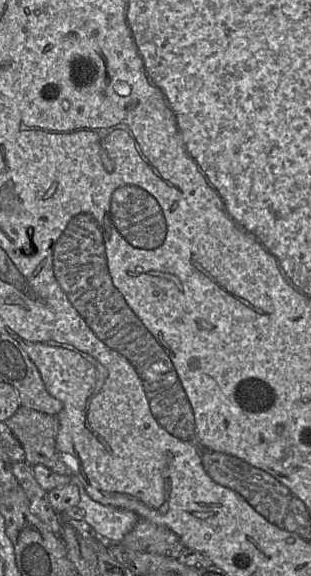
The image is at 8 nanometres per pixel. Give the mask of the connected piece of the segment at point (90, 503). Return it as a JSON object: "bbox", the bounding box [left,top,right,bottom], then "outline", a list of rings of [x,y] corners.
{"bbox":[71,475,139,543],"outline":[[[78,475],[71,477],[71,483],[78,487],[80,501],[77,507],[84,511],[84,520],[106,543],[120,543],[137,524],[139,516],[129,510],[103,505],[87,494]]]}

